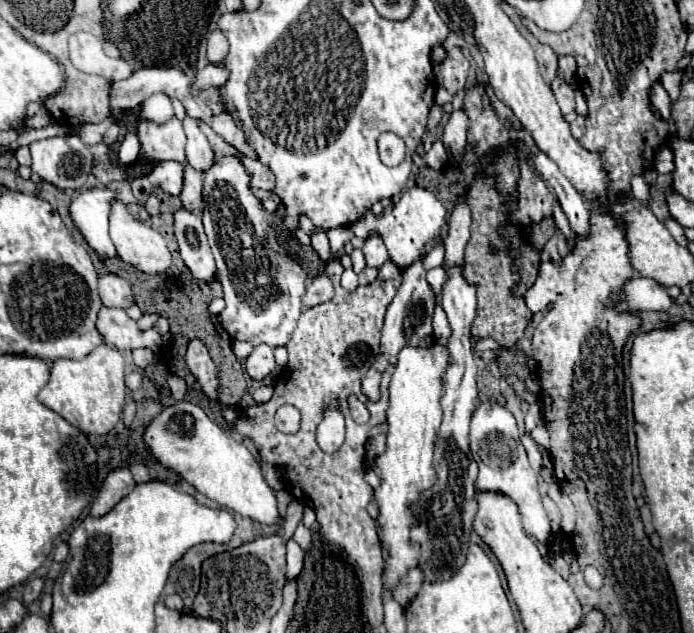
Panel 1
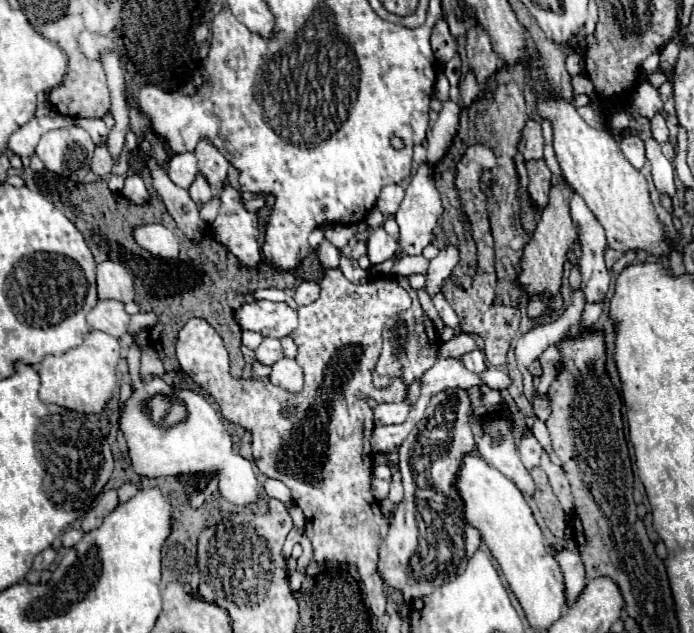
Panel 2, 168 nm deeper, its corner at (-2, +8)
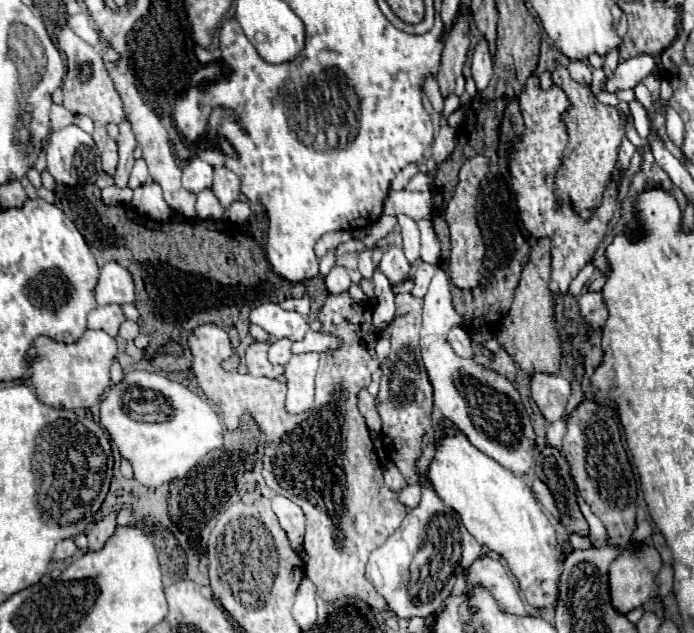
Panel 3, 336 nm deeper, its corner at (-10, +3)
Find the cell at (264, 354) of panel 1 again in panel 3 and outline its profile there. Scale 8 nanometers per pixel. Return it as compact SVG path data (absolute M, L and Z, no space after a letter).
M276 339L268 349L268 361L274 365L286 365L292 357L290 345L290 339Z

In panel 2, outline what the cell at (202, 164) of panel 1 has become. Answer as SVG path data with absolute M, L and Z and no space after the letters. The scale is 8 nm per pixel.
M200 140L200 144L194 150L194 156L198 160L198 170L202 172L202 176L212 186L220 188L226 180L228 170L228 160L222 156L222 152L210 140Z

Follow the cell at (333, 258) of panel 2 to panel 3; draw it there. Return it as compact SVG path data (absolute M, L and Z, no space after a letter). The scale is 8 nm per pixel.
M334 267L330 271L330 275L326 277L326 289L328 293L336 295L336 293L346 293L350 287L350 277L346 273L344 267Z

